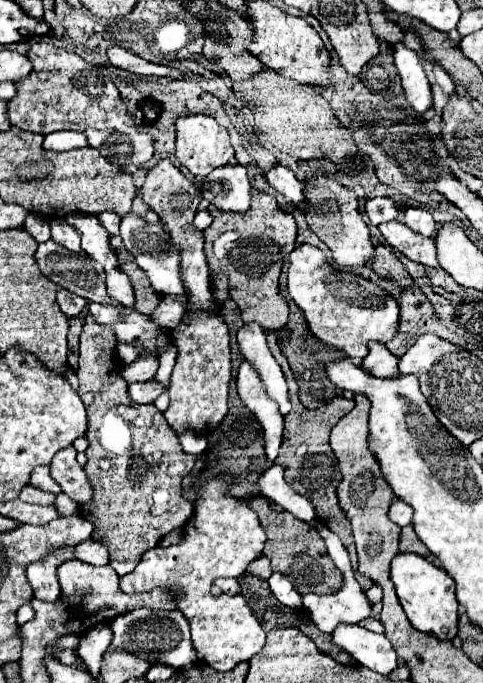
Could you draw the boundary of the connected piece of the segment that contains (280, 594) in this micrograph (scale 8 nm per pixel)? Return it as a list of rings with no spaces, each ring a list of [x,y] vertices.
[[[272,574],[272,576],[268,578],[268,584],[270,584],[272,594],[274,594],[284,606],[302,608],[302,596],[294,590],[294,586],[288,582],[286,576],[282,576],[282,574]]]

